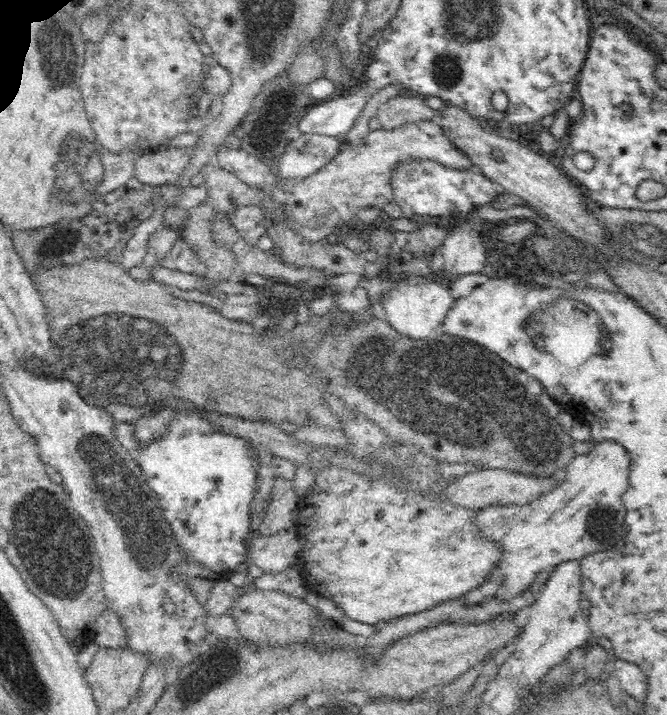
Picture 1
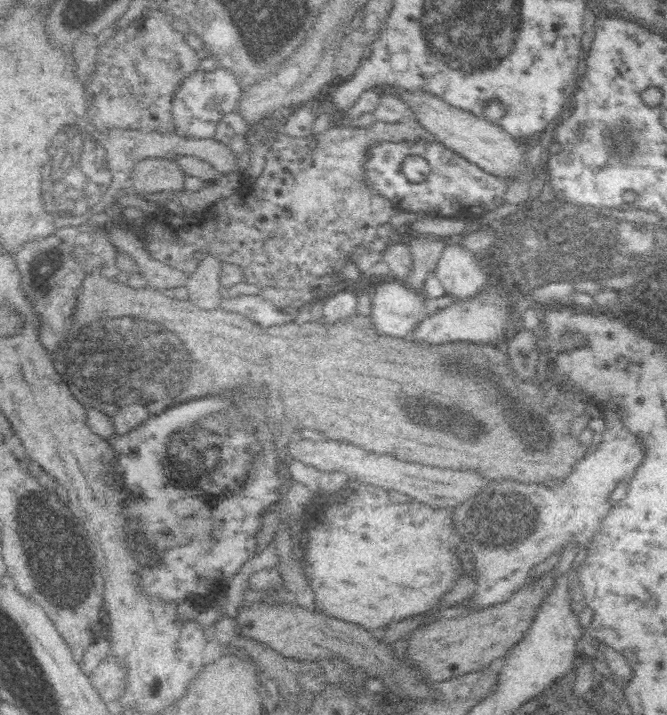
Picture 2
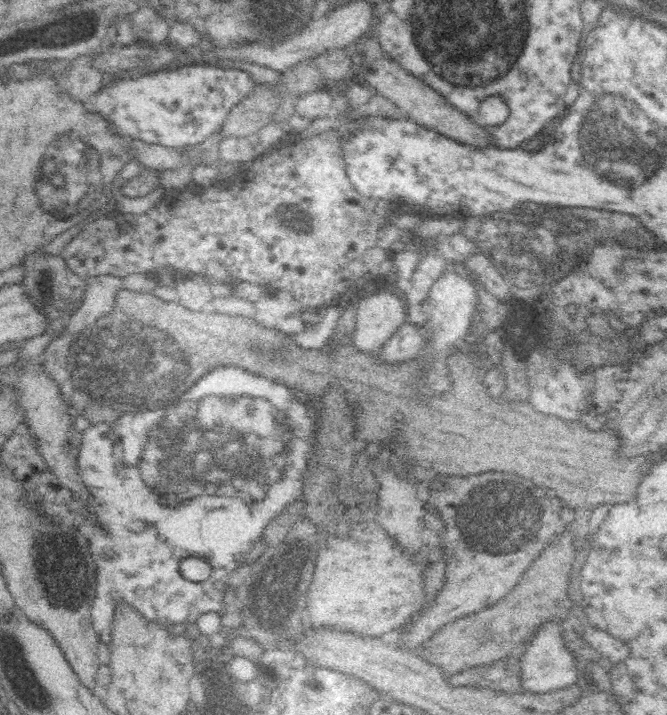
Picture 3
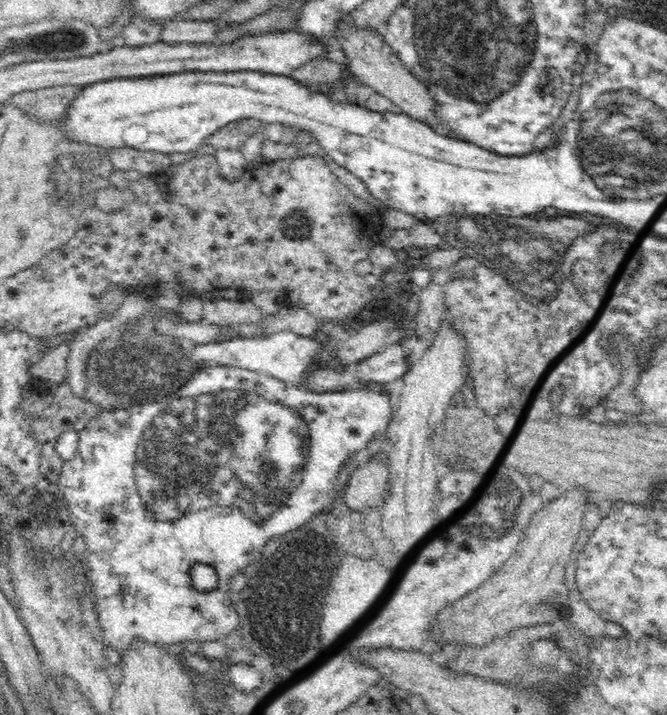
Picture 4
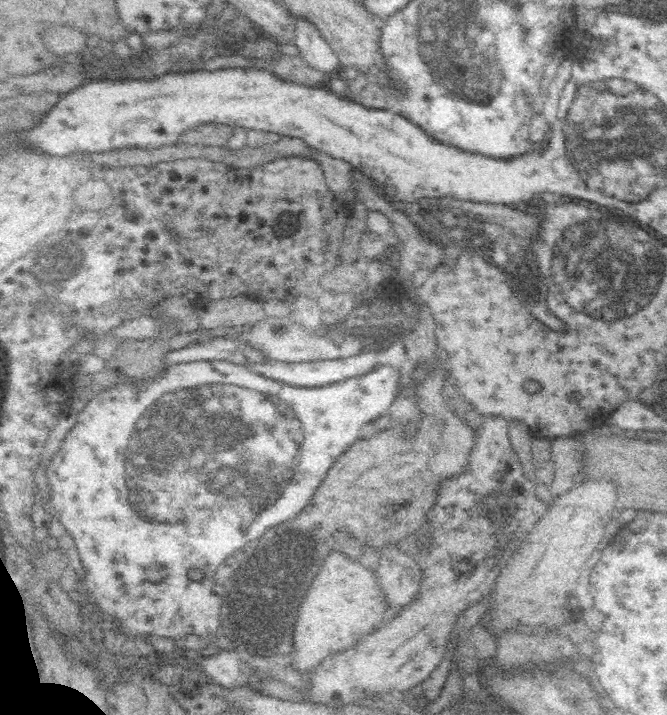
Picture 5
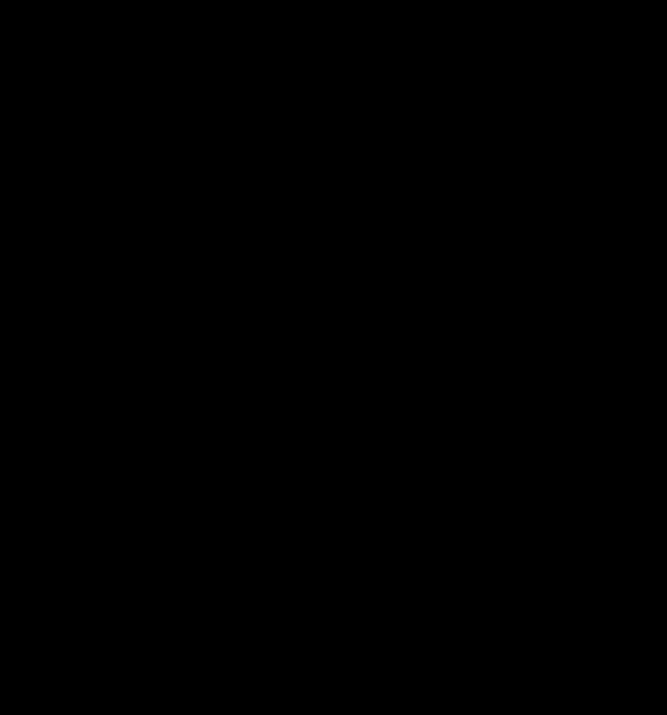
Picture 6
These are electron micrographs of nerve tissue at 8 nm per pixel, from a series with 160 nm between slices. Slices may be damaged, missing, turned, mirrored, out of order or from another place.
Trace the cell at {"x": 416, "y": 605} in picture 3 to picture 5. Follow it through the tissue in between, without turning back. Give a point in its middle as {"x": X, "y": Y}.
{"x": 344, "y": 602}

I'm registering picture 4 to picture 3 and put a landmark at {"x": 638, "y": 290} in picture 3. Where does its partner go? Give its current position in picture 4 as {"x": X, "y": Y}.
{"x": 627, "y": 281}

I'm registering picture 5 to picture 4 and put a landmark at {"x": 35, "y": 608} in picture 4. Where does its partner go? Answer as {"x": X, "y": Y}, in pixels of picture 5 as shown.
{"x": 30, "y": 604}

